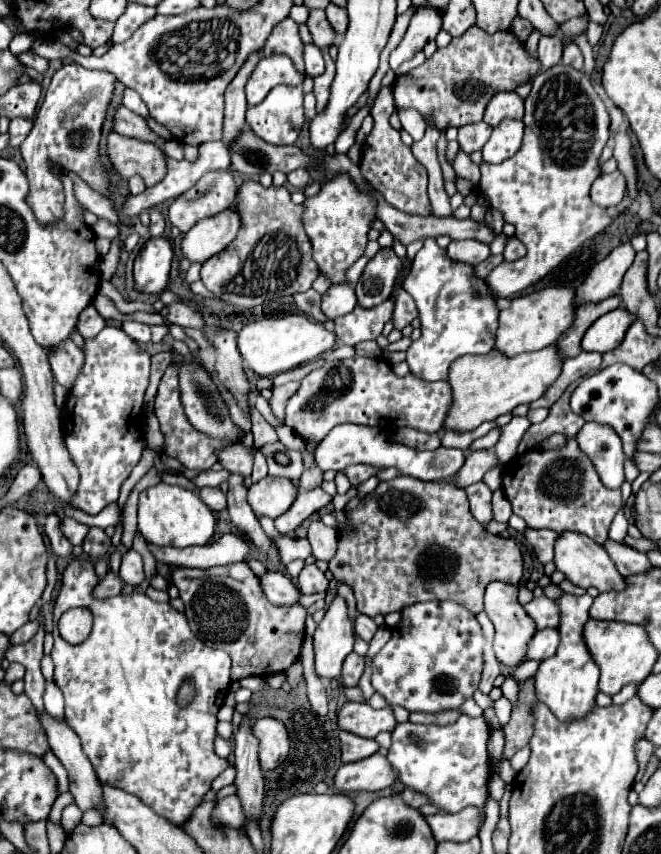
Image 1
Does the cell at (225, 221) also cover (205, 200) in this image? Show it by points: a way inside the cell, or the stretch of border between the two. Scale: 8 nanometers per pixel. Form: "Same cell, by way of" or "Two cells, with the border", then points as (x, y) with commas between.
Two cells, with the border (184, 233), (189, 232), (199, 220), (210, 218), (219, 212), (224, 212), (237, 205)

